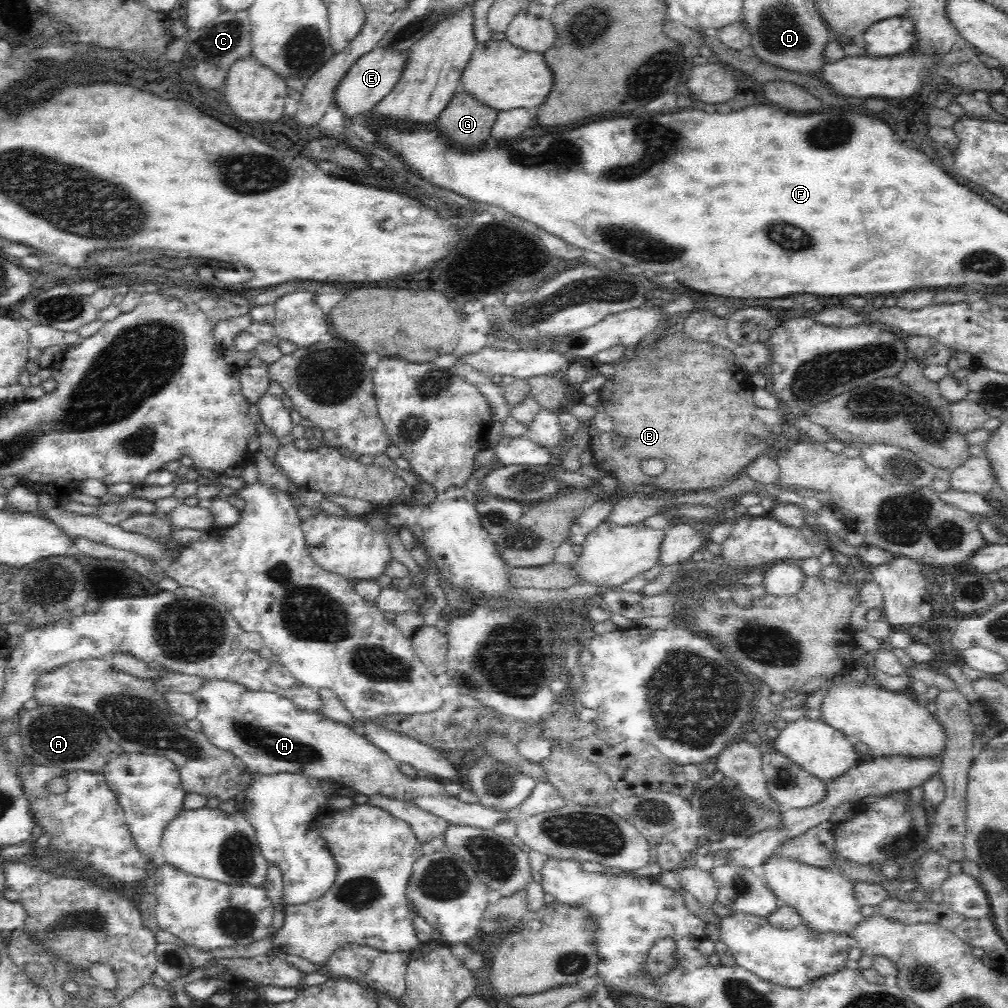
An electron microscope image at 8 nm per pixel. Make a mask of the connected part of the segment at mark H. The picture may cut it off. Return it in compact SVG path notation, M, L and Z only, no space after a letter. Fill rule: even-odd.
M208 681L193 693L196 703L199 704L197 719L202 723L201 734L206 736L219 750L234 754L244 762L247 769L254 774L290 773L319 778L333 783L335 786L354 786L354 790L364 796L380 795L394 798L400 802L410 802L435 817L446 820L449 824L474 826L480 829L492 829L496 822L507 818L492 808L478 803L466 804L458 797L448 795L445 784L438 784L428 778L408 778L398 770L399 763L390 759L367 738L358 736L352 728L344 724L328 720L322 714L308 712L298 708L288 698L272 692L249 690L244 686L227 681Z

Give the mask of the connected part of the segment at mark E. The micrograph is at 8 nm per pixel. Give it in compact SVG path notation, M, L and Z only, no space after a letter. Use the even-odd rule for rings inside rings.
M376 47L368 54L358 58L352 66L346 70L346 74L342 76L342 80L338 82L336 90L334 90L333 100L334 104L344 114L344 117L354 118L360 116L364 112L368 112L371 108L380 102L400 80L402 70L404 70L404 62L406 62L408 52L400 53L390 47Z

